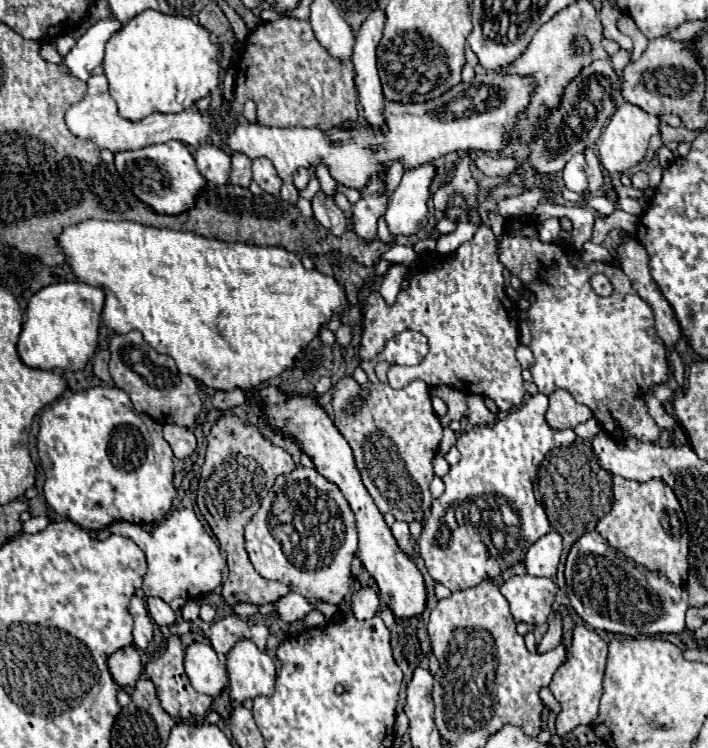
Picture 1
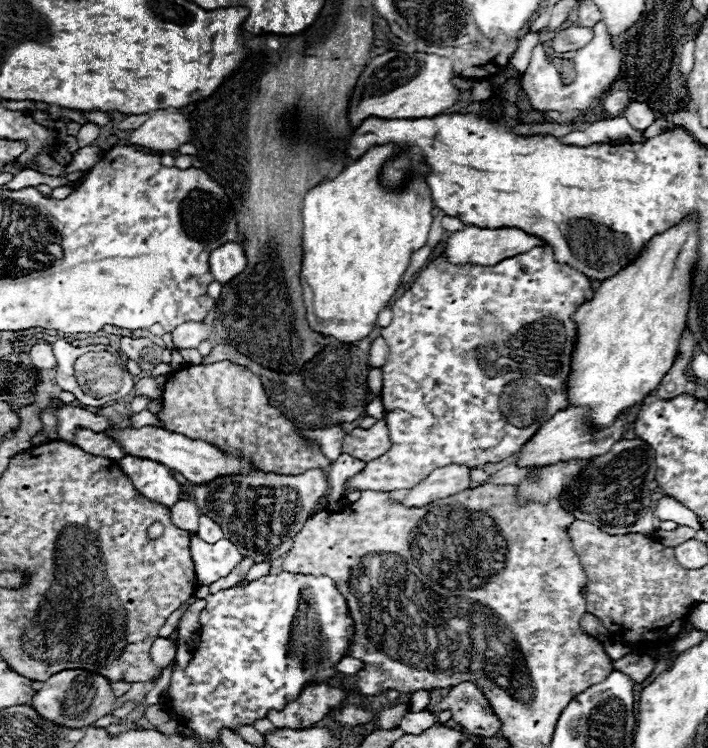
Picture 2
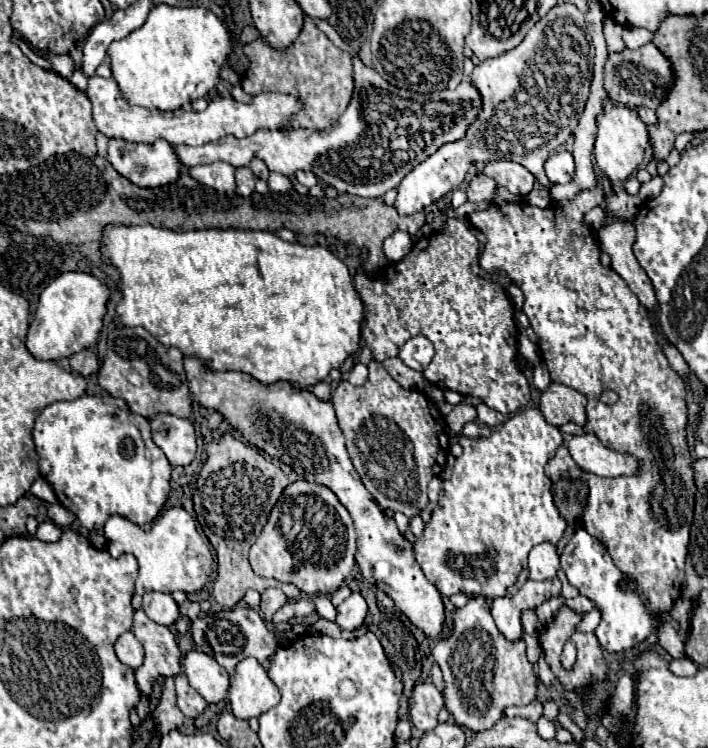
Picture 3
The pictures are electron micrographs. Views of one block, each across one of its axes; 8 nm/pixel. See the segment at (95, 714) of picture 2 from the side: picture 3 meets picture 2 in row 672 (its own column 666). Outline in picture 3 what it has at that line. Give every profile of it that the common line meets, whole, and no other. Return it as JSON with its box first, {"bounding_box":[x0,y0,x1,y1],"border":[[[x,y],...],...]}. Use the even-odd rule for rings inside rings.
{"bounding_box":[604,42,674,108],"border":[[[648,42],[646,46],[638,50],[622,50],[618,54],[610,54],[606,62],[606,74],[604,74],[604,88],[608,96],[628,108],[658,108],[660,102],[666,98],[666,94],[674,86],[674,70],[672,62],[652,44]]]}

